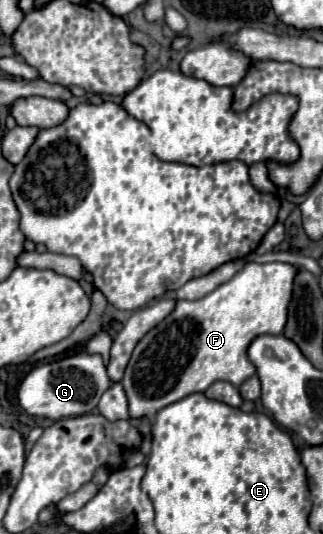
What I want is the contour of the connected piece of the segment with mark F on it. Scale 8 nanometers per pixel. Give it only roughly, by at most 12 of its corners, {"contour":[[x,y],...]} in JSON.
{"contour":[[248,263],[136,345],[132,419],[256,367],[282,333],[296,267]]}

